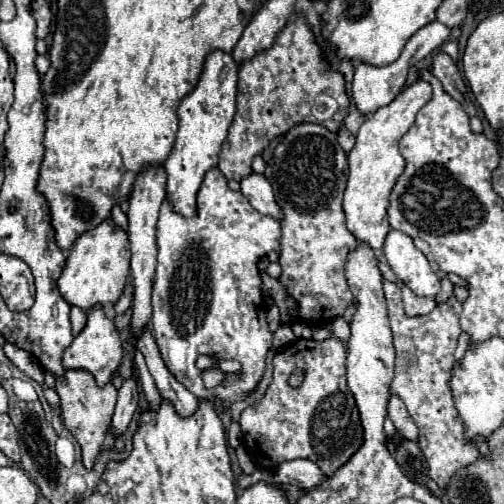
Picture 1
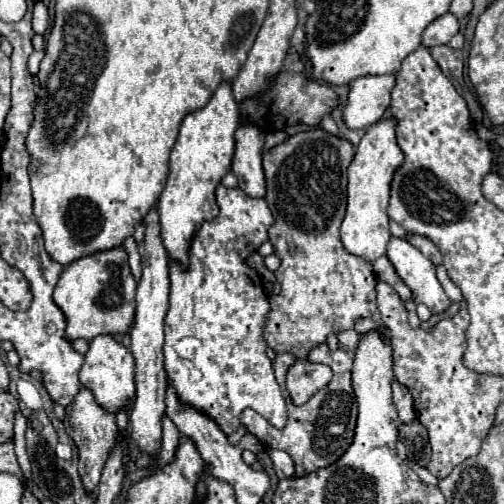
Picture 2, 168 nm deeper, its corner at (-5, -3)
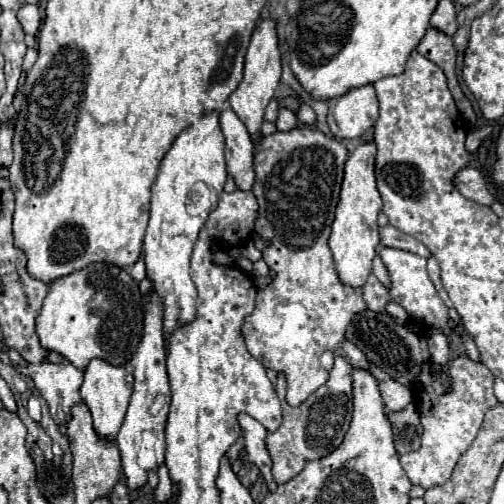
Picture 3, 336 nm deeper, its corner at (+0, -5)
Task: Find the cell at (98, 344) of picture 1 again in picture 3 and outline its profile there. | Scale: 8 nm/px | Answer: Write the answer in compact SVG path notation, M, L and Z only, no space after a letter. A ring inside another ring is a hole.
M91 359L89 365L85 367L85 381L81 385L81 399L93 415L95 431L105 439L113 441L121 429L123 417L125 417L125 411L129 405L129 397L133 391L131 379L133 377L131 377L131 373L127 373L125 365L111 365L105 359Z

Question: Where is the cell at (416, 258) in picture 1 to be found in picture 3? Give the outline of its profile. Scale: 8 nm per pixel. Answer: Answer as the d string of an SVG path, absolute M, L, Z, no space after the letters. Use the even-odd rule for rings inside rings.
M381 245L377 249L377 255L383 259L389 277L391 277L391 297L395 303L401 303L405 307L405 311L415 319L421 321L429 327L439 327L439 329L447 329L445 335L451 333L451 327L447 325L449 321L449 309L447 305L441 301L433 281L427 275L427 259L419 257L415 253L403 251L403 249L393 249L393 247L385 247Z

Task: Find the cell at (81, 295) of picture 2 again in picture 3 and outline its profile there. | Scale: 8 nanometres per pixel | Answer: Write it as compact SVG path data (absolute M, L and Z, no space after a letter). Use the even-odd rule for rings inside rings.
M101 261L55 279L37 317L41 345L47 351L61 353L79 369L95 357L109 359L109 363L127 363L141 341L141 331L143 309L137 281L125 269Z

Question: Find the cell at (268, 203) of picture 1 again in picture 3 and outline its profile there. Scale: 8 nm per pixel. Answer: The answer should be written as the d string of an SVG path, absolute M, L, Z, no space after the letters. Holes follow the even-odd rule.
M227 107L219 115L219 125L225 135L225 163L227 173L235 179L237 189L251 191L255 181L255 169L253 169L253 155L255 155L255 143L247 127L239 121L239 117Z

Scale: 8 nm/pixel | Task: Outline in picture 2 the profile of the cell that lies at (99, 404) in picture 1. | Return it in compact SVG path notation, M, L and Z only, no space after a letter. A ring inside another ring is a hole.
M82 387L78 391L78 395L74 397L74 401L66 407L66 419L64 419L64 427L66 433L72 437L72 441L78 447L78 473L82 477L84 489L88 495L92 495L98 487L104 463L108 461L110 451L116 447L116 435L118 435L118 427L116 427L116 415L104 411L90 389Z

